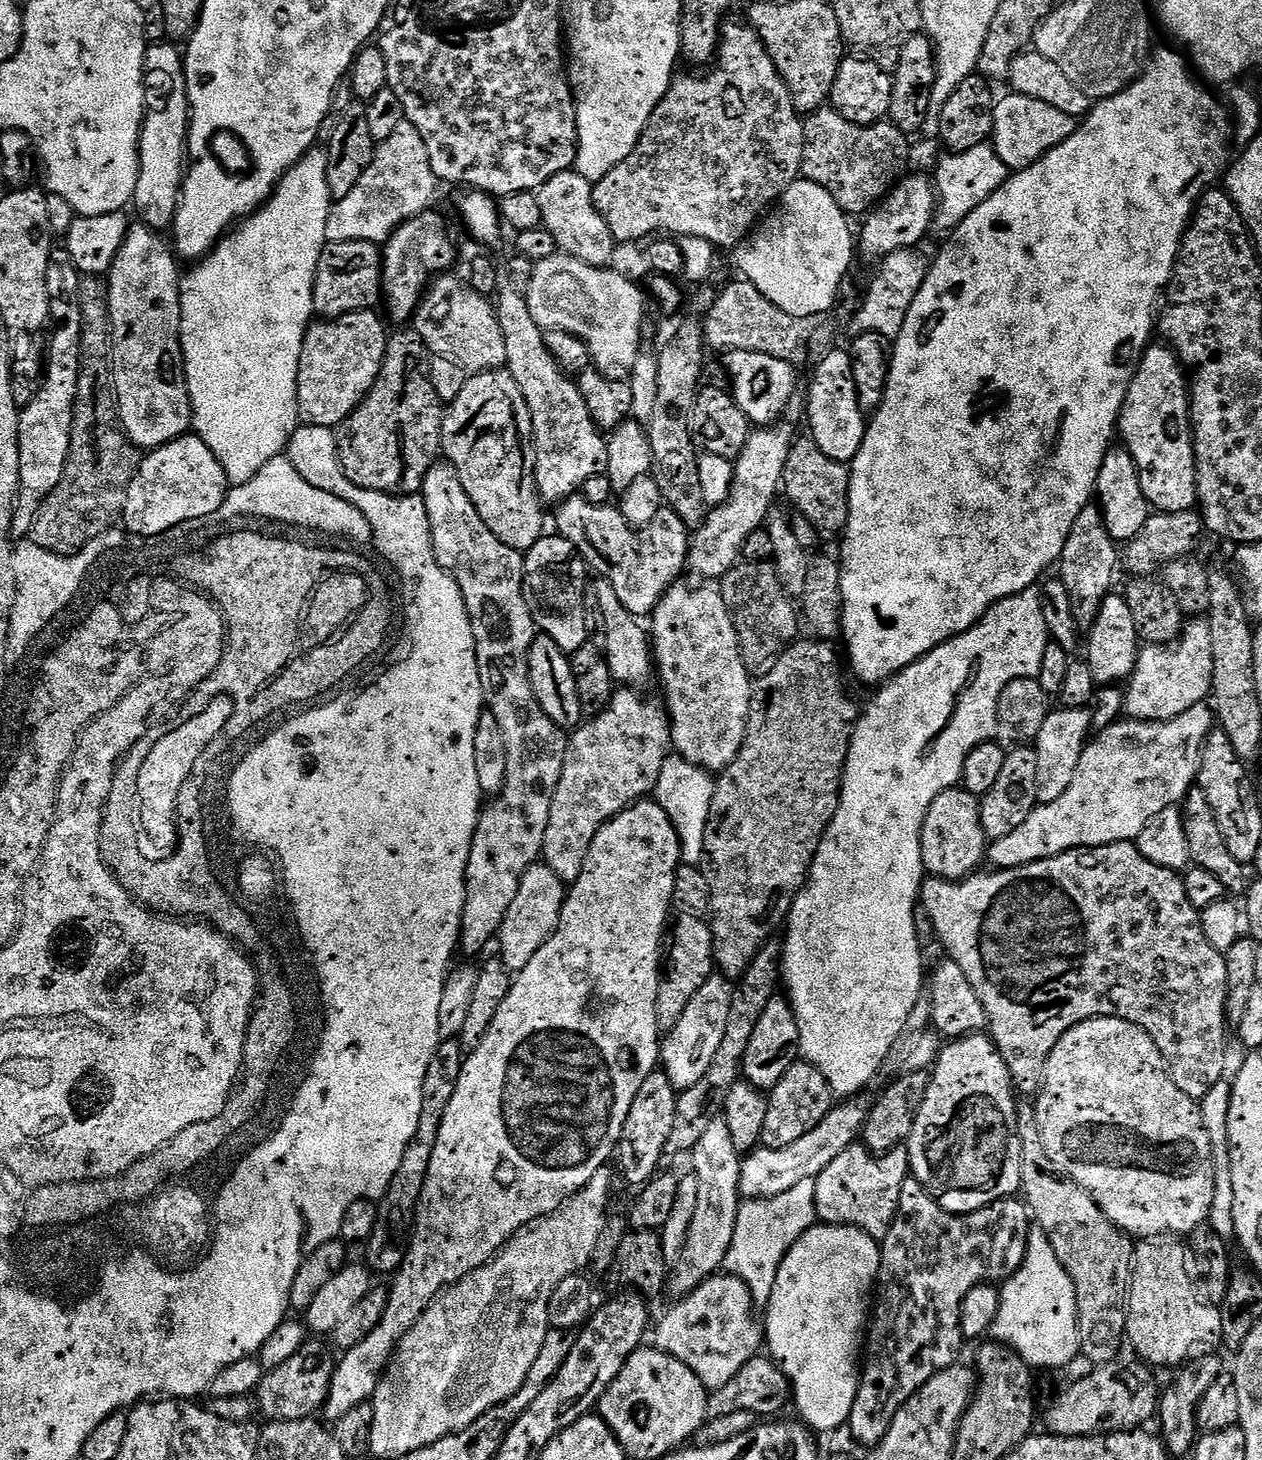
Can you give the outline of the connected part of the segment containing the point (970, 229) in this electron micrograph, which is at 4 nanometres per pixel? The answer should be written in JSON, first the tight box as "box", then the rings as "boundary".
{"box":[840,48,1233,685],"boundary":[[[1172,48],[1162,49],[1160,56],[1153,55],[1150,62],[1144,65],[1142,78],[1136,80],[1134,86],[1122,90],[1119,96],[1111,96],[1103,102],[1097,103],[1094,110],[1089,112],[1083,123],[1079,125],[1077,135],[1070,137],[1065,144],[1058,145],[1056,151],[1048,153],[1045,159],[1035,160],[1031,168],[1023,169],[1022,174],[1009,175],[1008,183],[1001,186],[1000,191],[995,192],[992,199],[982,202],[982,206],[978,206],[978,210],[971,212],[958,227],[951,229],[952,240],[946,241],[944,249],[937,254],[936,258],[934,256],[934,263],[928,272],[928,280],[922,283],[922,288],[918,290],[917,297],[914,298],[913,305],[910,306],[904,331],[894,340],[894,359],[888,379],[888,392],[884,395],[883,403],[880,404],[879,413],[871,417],[870,423],[864,429],[864,448],[858,450],[854,461],[854,471],[850,478],[850,518],[846,529],[848,553],[842,556],[840,565],[844,602],[842,640],[848,643],[847,663],[848,660],[852,663],[853,674],[864,684],[883,685],[899,674],[903,668],[909,668],[911,664],[918,662],[923,656],[946,643],[947,640],[952,640],[963,632],[969,632],[998,602],[1033,587],[1045,575],[1043,572],[1051,564],[1053,567],[1059,561],[1066,538],[1070,534],[1078,514],[1090,503],[1090,497],[1096,491],[1096,472],[1102,470],[1104,453],[1113,443],[1114,425],[1120,419],[1120,407],[1126,402],[1128,384],[1134,378],[1136,367],[1139,366],[1140,359],[1144,356],[1146,345],[1153,339],[1154,317],[1157,315],[1158,305],[1165,295],[1172,274],[1176,271],[1176,257],[1180,244],[1184,241],[1184,229],[1192,223],[1192,214],[1200,202],[1201,195],[1209,191],[1210,186],[1215,185],[1212,183],[1215,182],[1216,176],[1223,177],[1225,175],[1226,169],[1233,159],[1233,121],[1231,119],[1224,120],[1223,106],[1216,104],[1215,98],[1208,96],[1206,89],[1200,88],[1199,82],[1201,83],[1201,81],[1199,79],[1192,80],[1193,69],[1186,63],[1185,57],[1183,55],[1176,56],[1177,49]]]}

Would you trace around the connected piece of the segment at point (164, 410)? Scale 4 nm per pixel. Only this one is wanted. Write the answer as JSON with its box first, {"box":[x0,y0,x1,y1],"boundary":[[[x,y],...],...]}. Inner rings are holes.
{"box":[106,222,192,450],"boundary":[[[143,222],[133,223],[122,242],[122,250],[118,250],[118,258],[114,258],[114,266],[106,273],[108,309],[112,323],[112,382],[120,407],[120,423],[132,443],[141,450],[161,448],[180,436],[189,435],[192,428],[192,403],[180,341],[182,271],[173,245],[160,236],[163,235],[159,231],[149,228]]]}

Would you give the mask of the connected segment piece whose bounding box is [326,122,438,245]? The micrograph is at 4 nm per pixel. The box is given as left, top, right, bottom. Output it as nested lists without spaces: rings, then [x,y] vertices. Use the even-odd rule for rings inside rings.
[[[405,122],[397,126],[390,138],[379,141],[376,145],[376,153],[372,159],[372,165],[362,174],[358,186],[346,194],[346,198],[335,201],[332,213],[326,222],[326,234],[331,242],[350,242],[351,240],[369,240],[375,244],[383,245],[389,240],[392,232],[400,224],[405,224],[410,218],[414,218],[420,212],[429,211],[432,199],[436,196],[438,181],[434,170],[430,166],[430,154],[426,154],[426,142],[422,142],[422,134],[413,124]]]

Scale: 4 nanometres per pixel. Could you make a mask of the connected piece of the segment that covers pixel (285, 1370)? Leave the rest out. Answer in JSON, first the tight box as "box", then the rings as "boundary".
{"box":[254,1338,337,1421],"boundary":[[[320,1338],[309,1339],[307,1344],[302,1346],[302,1350],[298,1350],[298,1354],[294,1354],[294,1358],[290,1358],[283,1364],[278,1366],[278,1370],[270,1370],[264,1373],[262,1382],[258,1385],[254,1393],[257,1409],[260,1414],[264,1414],[267,1421],[298,1421],[313,1417],[316,1412],[319,1413],[324,1404],[328,1401],[330,1386],[332,1385],[332,1376],[336,1373],[337,1361],[332,1360],[334,1355],[333,1349],[327,1343],[324,1344]]]}

